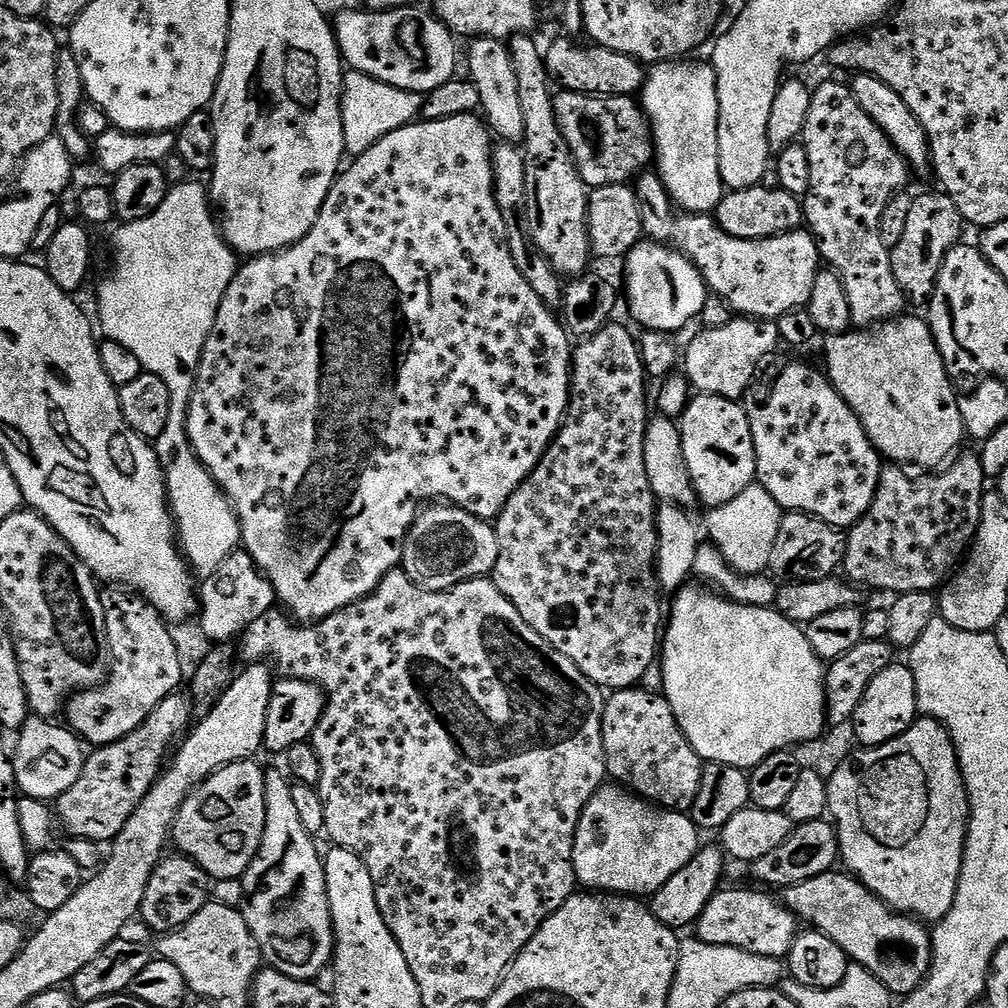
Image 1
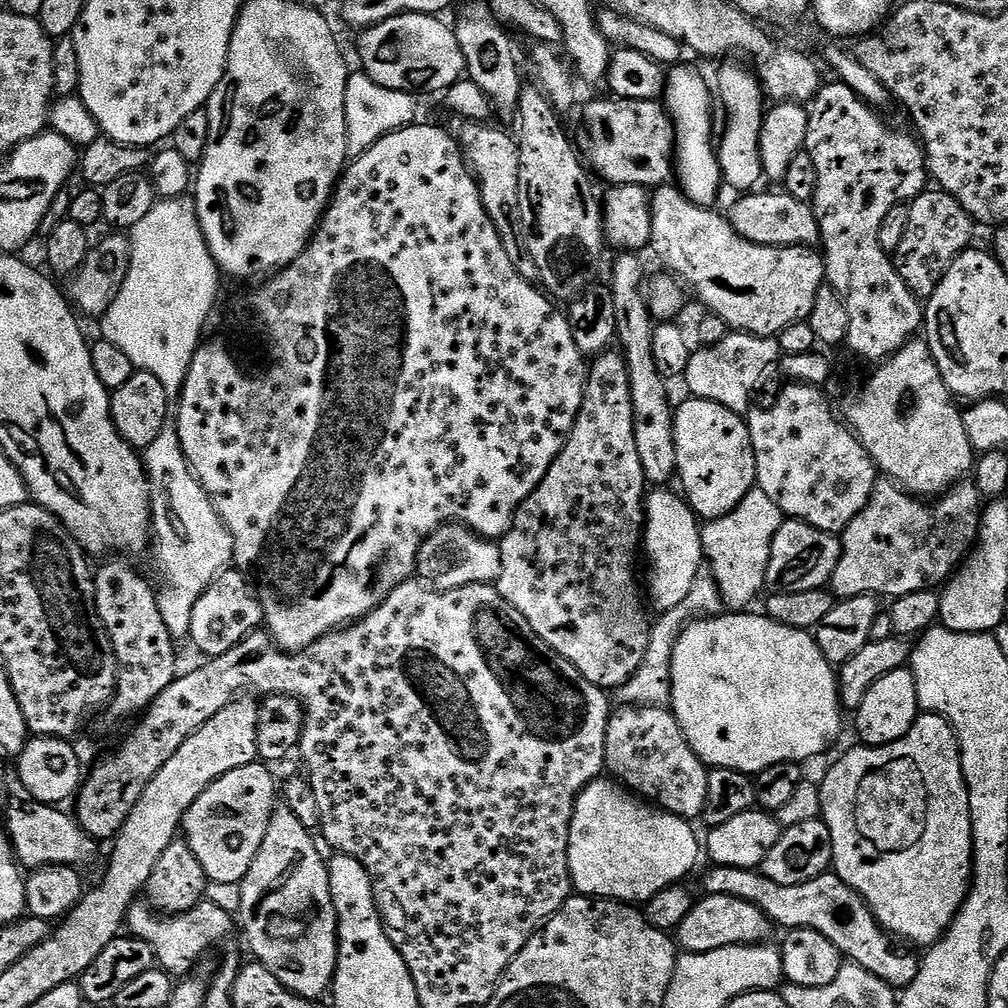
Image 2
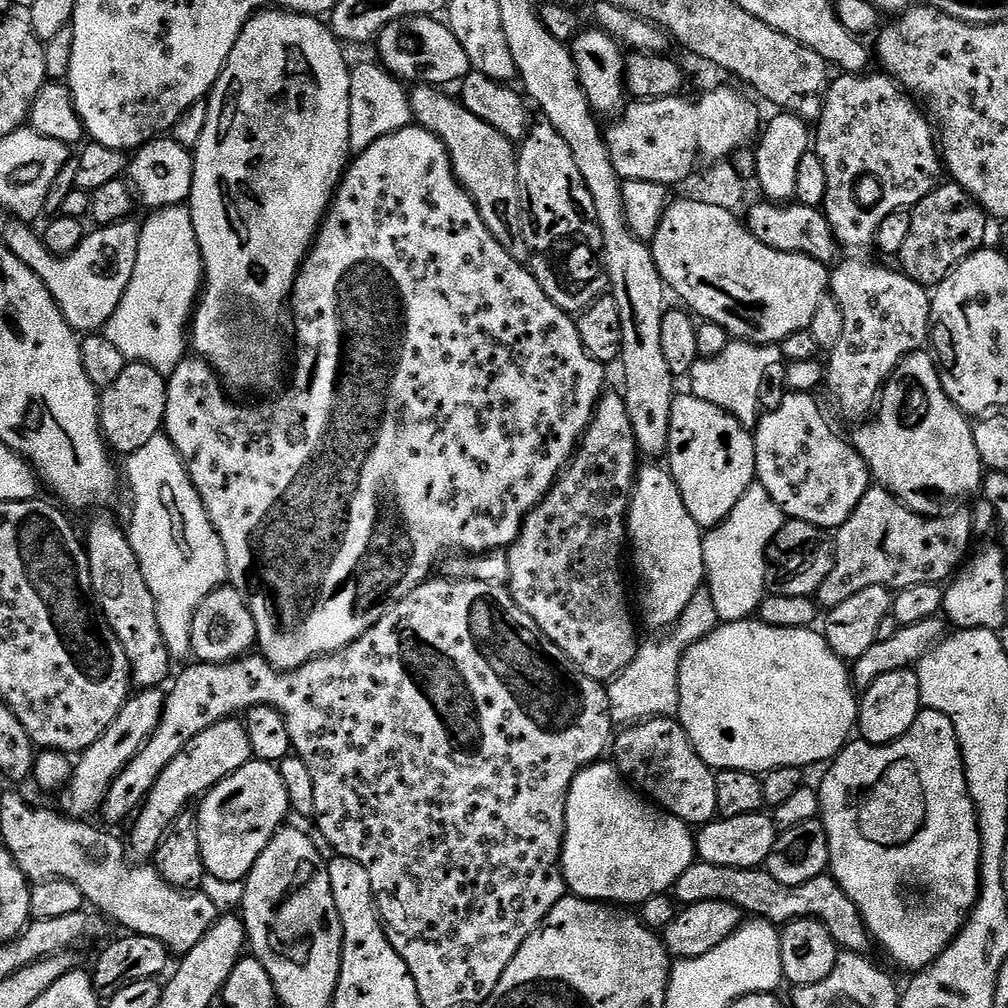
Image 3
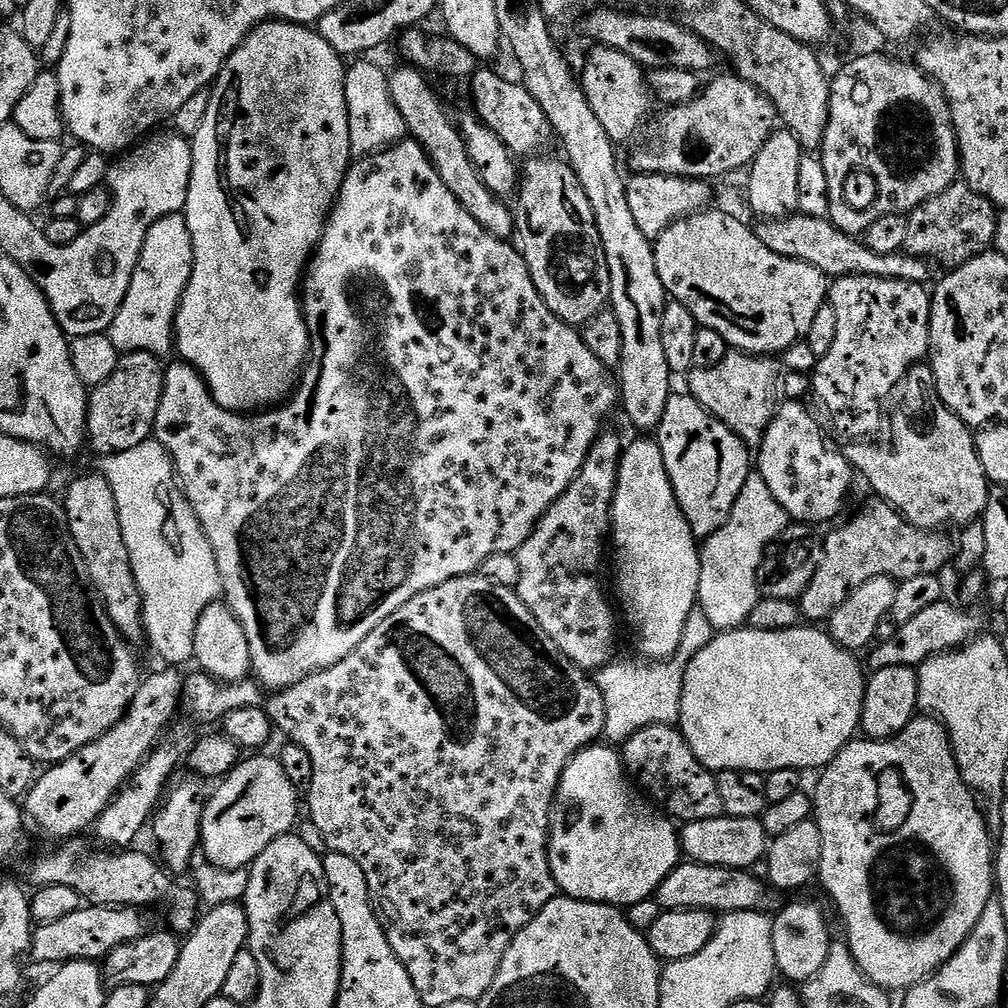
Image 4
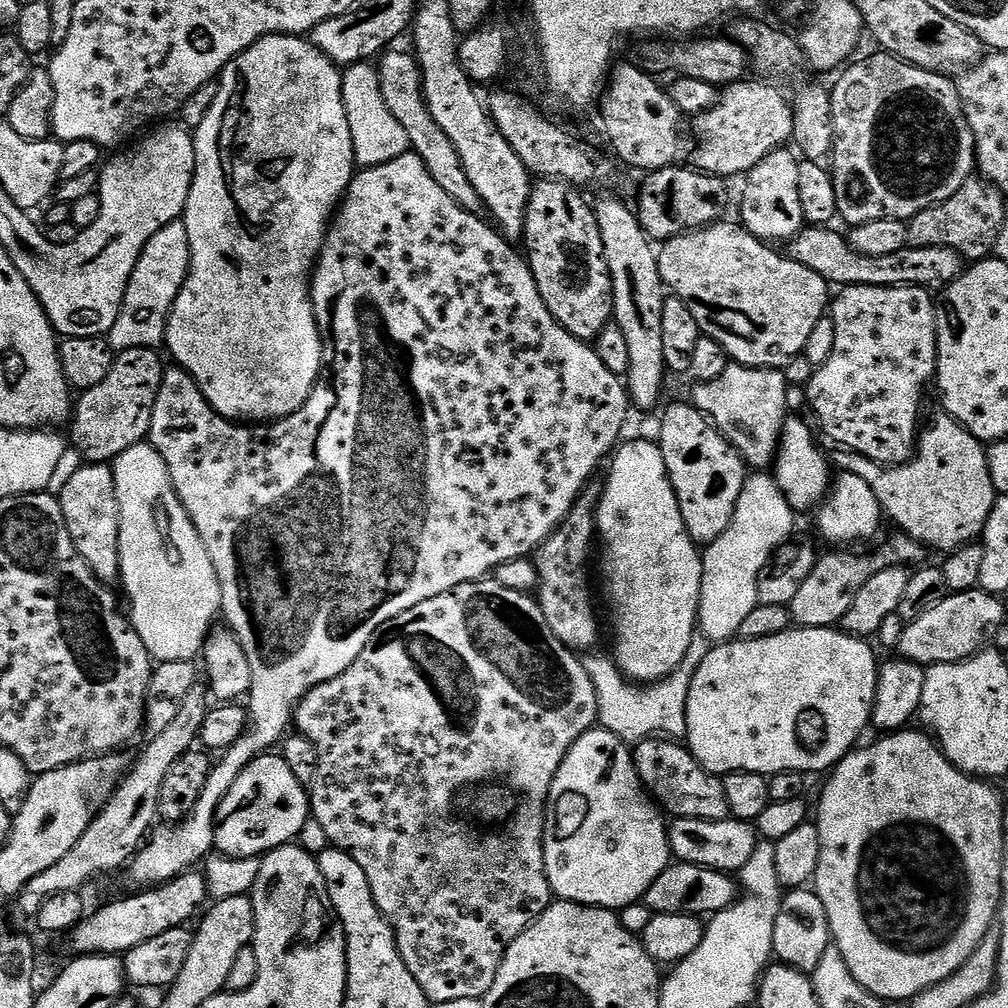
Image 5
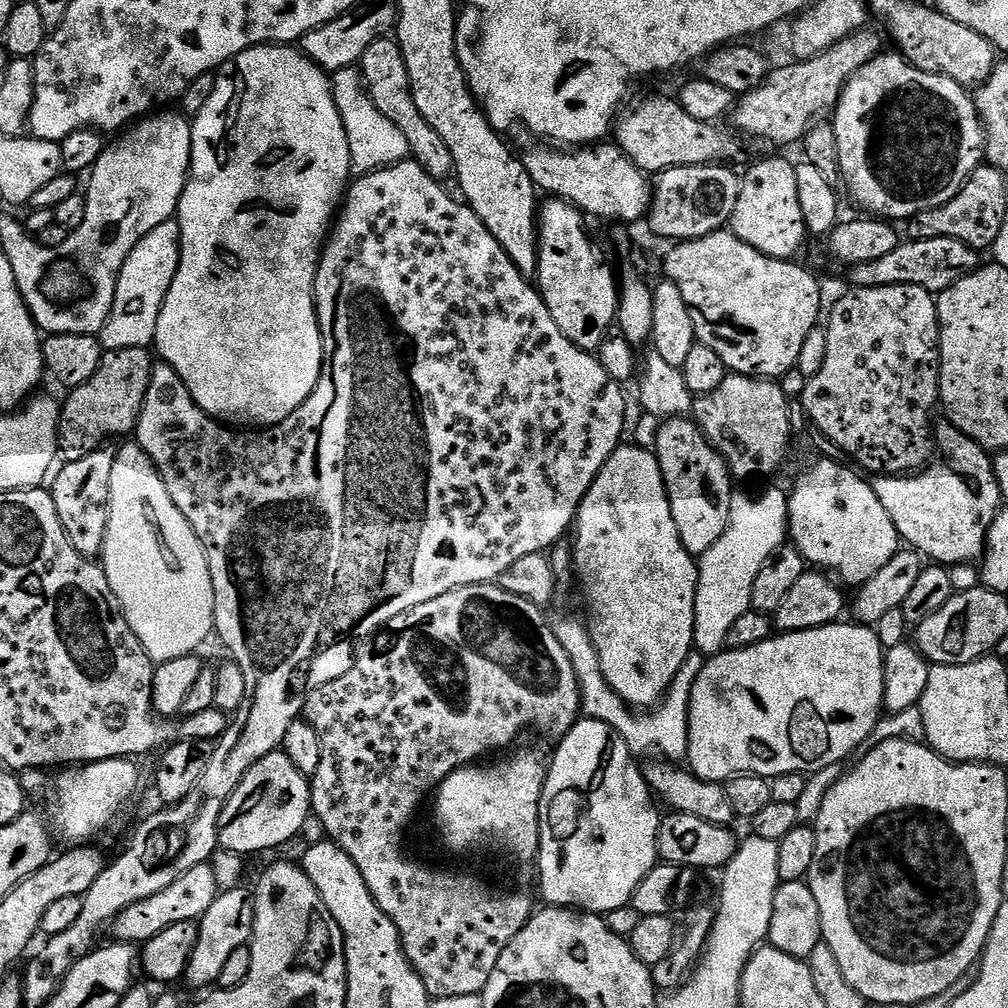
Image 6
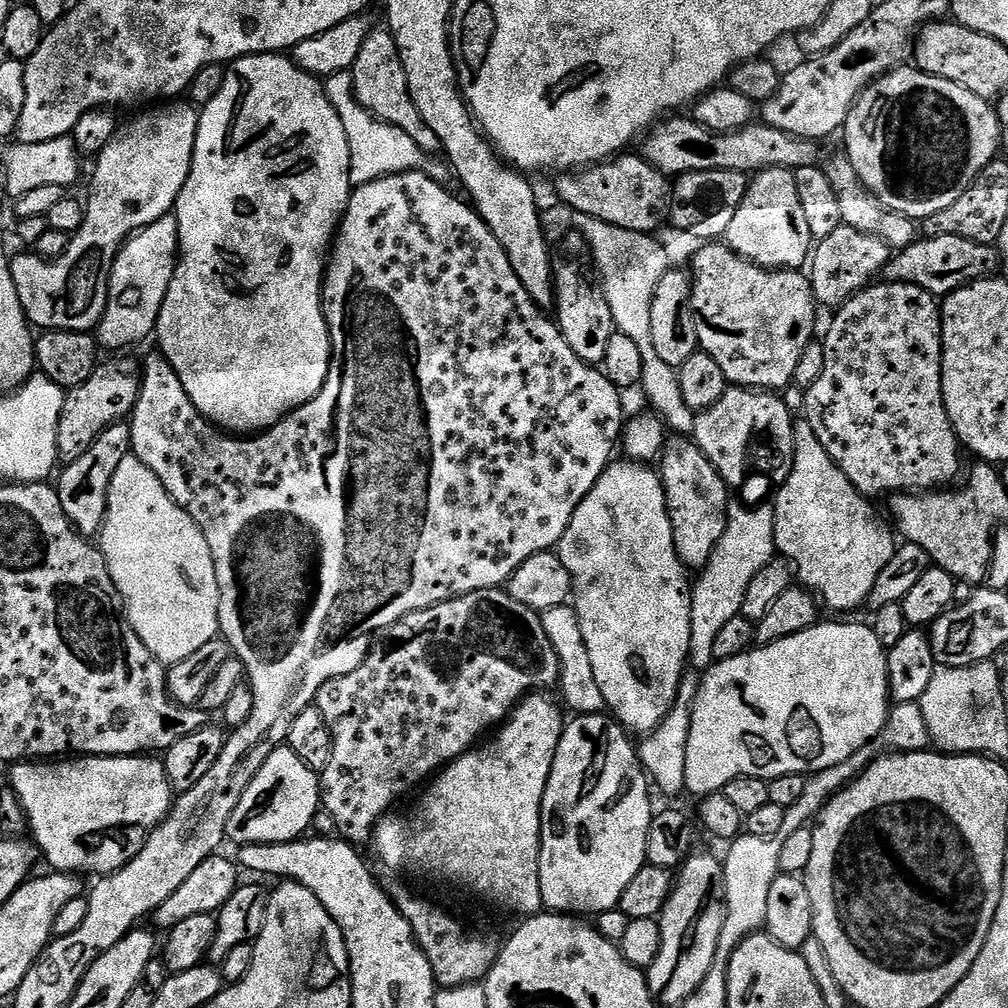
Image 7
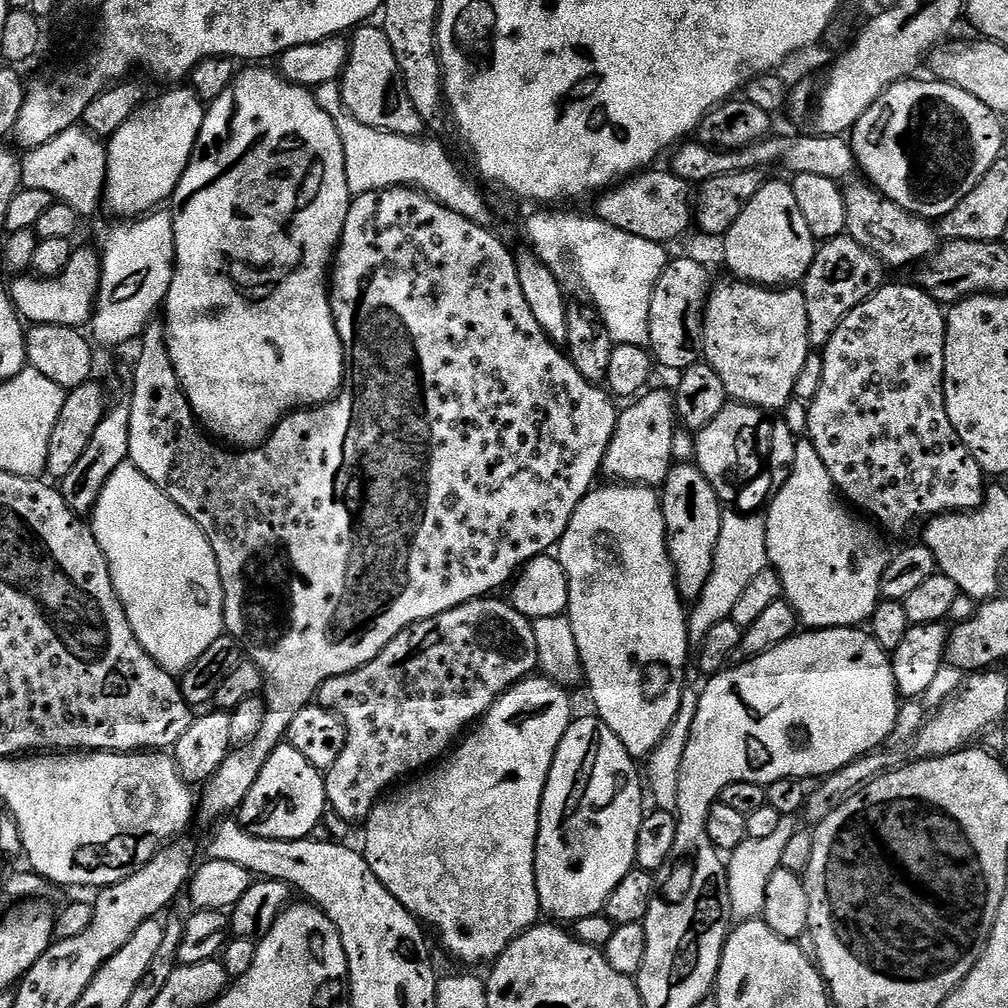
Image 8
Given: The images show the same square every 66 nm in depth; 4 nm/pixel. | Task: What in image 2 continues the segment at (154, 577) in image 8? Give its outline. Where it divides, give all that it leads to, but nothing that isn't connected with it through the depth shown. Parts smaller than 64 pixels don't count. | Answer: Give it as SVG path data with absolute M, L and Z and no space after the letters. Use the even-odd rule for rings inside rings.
M169 422L164 425L162 434L158 434L158 438L154 438L154 442L150 442L150 446L143 449L142 459L144 470L148 473L148 485L152 495L150 553L152 552L153 558L156 559L156 568L165 584L164 592L162 588L158 596L162 618L166 622L166 630L170 630L172 637L184 638L190 630L190 614L194 610L194 602L198 602L198 598L202 598L202 594L215 582L216 577L233 563L234 542L230 530L216 513L216 507L213 506L206 490L192 473L192 467L182 450L175 423Z

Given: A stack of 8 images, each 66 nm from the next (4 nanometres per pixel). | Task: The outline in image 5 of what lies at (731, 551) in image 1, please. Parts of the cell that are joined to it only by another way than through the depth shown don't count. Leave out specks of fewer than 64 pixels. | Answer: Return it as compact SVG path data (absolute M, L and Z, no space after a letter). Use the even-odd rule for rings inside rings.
M756 470L745 475L742 494L734 506L730 526L713 544L703 549L702 594L698 628L710 642L731 642L740 635L742 621L760 603L758 586L766 562L776 553L779 544L785 544L796 528L797 513L778 490L775 475Z

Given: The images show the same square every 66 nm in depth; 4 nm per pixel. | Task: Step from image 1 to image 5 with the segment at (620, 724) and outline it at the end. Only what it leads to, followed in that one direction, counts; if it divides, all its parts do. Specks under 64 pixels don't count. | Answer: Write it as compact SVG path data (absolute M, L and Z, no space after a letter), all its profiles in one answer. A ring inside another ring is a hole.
M649 738L635 745L632 761L653 801L669 817L681 820L726 820L726 790L719 775L709 774L683 743L671 738Z

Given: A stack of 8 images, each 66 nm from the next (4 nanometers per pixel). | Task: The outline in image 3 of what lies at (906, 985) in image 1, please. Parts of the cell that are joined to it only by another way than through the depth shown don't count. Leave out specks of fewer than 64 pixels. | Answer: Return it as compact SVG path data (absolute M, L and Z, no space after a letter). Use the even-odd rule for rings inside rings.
M693 862L686 874L678 878L674 896L684 906L698 902L730 902L738 906L741 913L769 920L773 926L783 926L795 920L817 920L826 926L826 930L830 930L841 949L861 954L869 951L870 937L860 911L830 874L810 878L810 882L802 882L802 886L782 886L782 882L778 882L778 878L774 878L763 867L731 868Z

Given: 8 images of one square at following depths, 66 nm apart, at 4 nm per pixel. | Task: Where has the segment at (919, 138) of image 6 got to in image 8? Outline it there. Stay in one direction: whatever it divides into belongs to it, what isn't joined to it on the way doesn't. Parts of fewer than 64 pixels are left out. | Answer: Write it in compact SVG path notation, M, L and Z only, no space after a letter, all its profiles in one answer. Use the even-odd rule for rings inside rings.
M905 78L897 84L890 85L877 98L874 106L870 106L870 110L866 110L866 114L862 114L862 118L858 118L858 122L850 133L850 143L852 153L856 156L859 171L868 175L866 180L869 185L875 188L880 195L890 198L890 202L902 206L902 210L912 212L915 216L923 216L929 222L936 222L939 221L941 216L950 214L950 210L954 210L954 206L958 206L958 202L962 202L962 198L966 198L966 194L970 194L970 190L974 190L974 186L978 186L978 182L982 182L982 178L990 170L990 166L994 166L994 162L1001 159L1003 152L1000 151L1004 148L1004 128L1000 125L1001 117L992 112L990 106L978 102L978 98L974 98L974 94L966 94L966 90L962 90L953 84L945 84L944 81L935 78L916 79Z

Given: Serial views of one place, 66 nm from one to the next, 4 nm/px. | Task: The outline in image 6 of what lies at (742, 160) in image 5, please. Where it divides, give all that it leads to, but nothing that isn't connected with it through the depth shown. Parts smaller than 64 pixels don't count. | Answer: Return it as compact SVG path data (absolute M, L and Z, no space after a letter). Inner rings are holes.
M868 26L859 32L853 32L821 56L803 62L791 62L777 72L775 69L762 86L739 97L734 109L737 126L746 135L769 140L772 144L799 145L807 136L809 128L823 117L820 115L823 112L831 113L835 109L849 78L881 55L883 48L880 47L885 40L881 36L872 26Z

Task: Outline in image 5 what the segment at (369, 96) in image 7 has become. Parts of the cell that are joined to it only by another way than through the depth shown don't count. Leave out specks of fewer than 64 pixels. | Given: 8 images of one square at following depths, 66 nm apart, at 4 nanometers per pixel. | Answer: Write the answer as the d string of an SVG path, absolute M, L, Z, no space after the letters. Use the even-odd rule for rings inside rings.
M396 50L385 51L378 60L382 98L386 98L386 106L390 106L390 114L394 114L394 118L398 118L398 123L405 128L406 138L410 138L412 143L411 151L415 152L418 158L422 158L422 162L426 162L426 170L430 170L430 178L434 178L434 182L438 182L438 186L442 186L442 190L446 190L446 194L450 194L450 198L454 198L454 202L458 202L458 206L462 206L467 212L483 213L484 203L482 198L478 198L478 190L470 186L470 178L466 178L466 170L462 166L462 158L458 158L458 150L454 150L454 143L450 142L442 127L438 126L431 117L427 103L424 101L423 78L417 57L411 51L408 51L409 53L392 51Z

